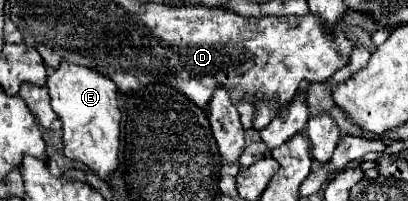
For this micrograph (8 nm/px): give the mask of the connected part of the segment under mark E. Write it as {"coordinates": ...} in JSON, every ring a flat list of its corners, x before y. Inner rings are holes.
{"coordinates":[[62,60,60,66,48,74,46,86,50,90,52,110,62,120,64,154,72,160,84,162,98,176,108,180,118,164,116,156,120,144,120,110,116,84,92,68,68,64]]}

